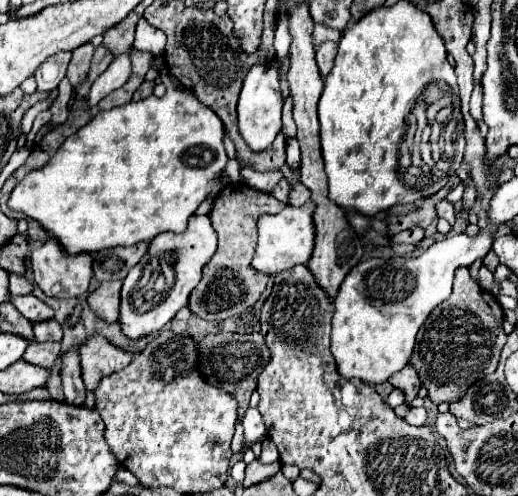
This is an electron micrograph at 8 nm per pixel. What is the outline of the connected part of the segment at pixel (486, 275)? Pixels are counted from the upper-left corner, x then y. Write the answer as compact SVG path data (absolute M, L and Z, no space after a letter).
M480 267L480 273L478 273L478 283L484 291L492 291L492 285L494 285L494 273L488 269L488 267Z

